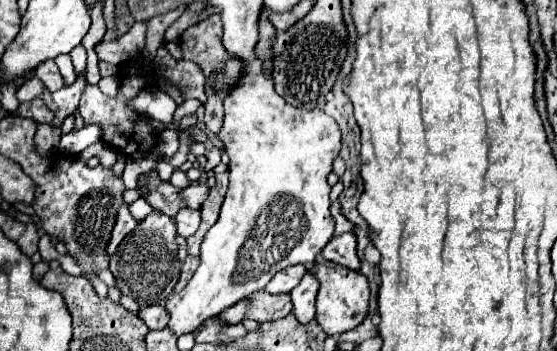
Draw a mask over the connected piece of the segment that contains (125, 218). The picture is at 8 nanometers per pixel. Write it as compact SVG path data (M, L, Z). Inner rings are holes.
M123 204L119 210L117 210L117 224L113 228L113 236L109 238L109 254L115 254L119 242L137 226L137 222L133 220L133 216L129 214L129 206Z

